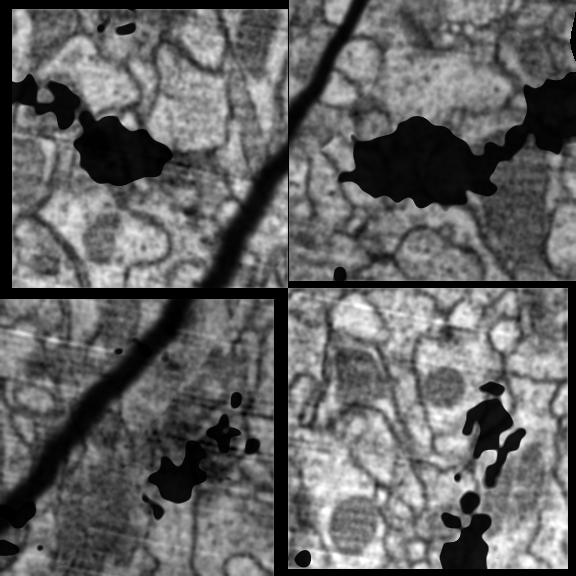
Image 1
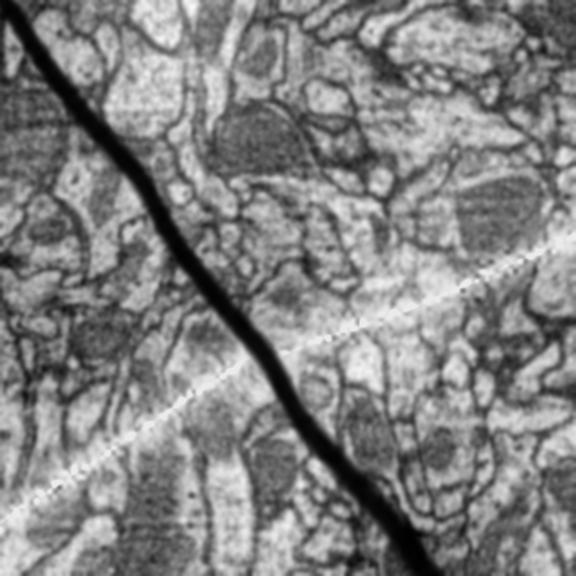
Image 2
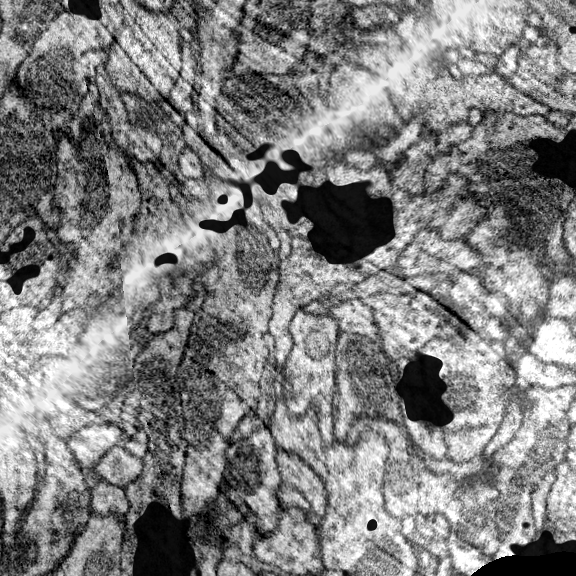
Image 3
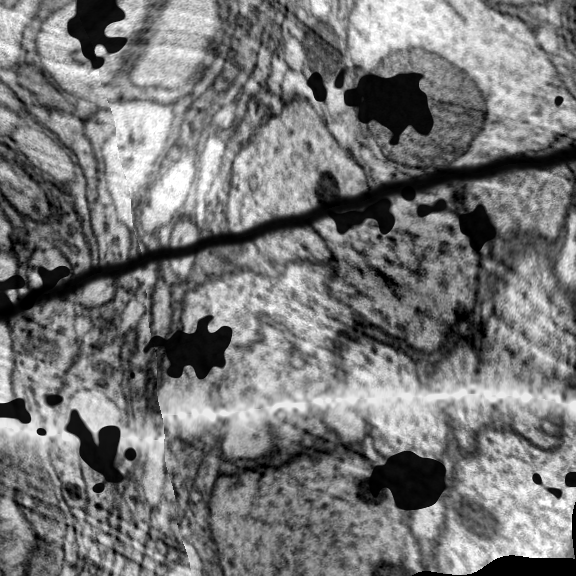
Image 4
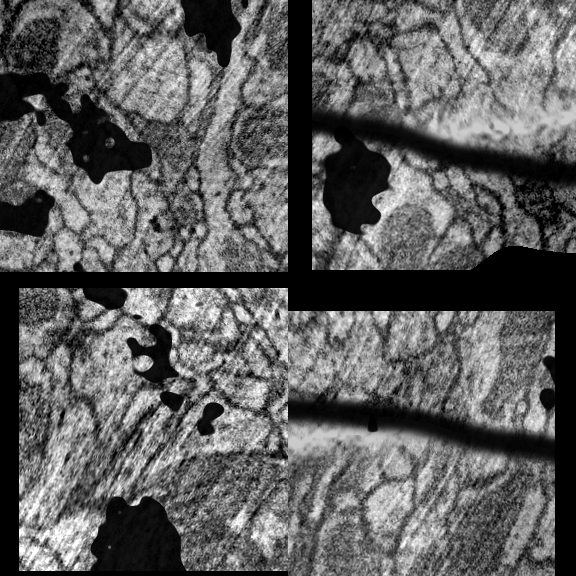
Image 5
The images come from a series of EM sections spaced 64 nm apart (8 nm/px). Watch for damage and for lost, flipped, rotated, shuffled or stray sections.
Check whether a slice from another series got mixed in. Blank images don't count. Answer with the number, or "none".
4

